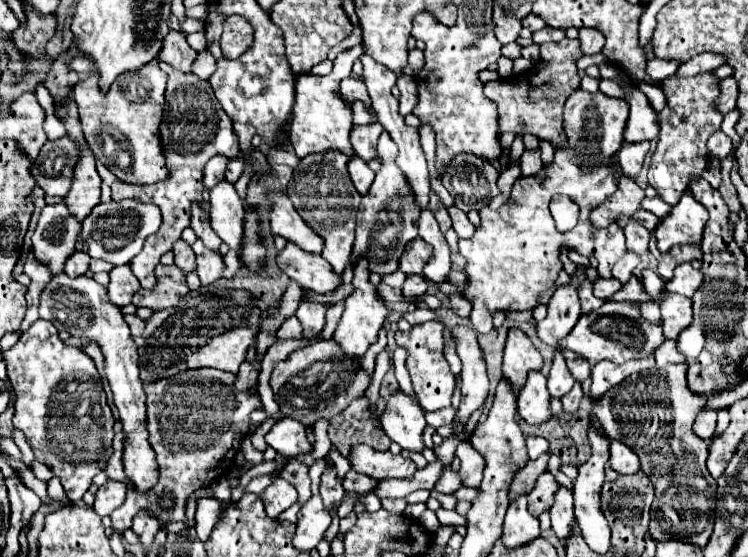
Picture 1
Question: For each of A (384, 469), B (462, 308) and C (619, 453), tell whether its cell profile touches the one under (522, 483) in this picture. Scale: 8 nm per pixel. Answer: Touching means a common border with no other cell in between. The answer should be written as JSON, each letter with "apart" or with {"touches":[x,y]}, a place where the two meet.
{"A":"apart","B":"apart","C":"apart"}

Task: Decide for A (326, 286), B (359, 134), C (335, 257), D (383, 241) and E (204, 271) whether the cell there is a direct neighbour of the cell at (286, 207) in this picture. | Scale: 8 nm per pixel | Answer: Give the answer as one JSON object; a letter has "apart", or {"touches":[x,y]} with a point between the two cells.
{"A":{"touches":[303,250]},"B":"apart","C":{"touches":[305,221]},"D":"apart","E":"apart"}

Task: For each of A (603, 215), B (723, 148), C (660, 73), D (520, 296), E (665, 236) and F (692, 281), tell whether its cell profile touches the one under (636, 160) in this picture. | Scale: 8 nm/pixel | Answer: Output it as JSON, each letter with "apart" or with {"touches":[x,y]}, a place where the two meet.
{"A":{"touches":[627,176]},"B":"apart","C":"apart","D":{"touches":[618,153]},"E":"apart","F":"apart"}

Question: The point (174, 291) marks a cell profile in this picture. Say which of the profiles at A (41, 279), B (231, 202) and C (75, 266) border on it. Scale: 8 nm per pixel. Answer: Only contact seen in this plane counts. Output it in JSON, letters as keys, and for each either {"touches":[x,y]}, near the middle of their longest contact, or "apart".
{"A":"apart","B":"apart","C":"apart"}

